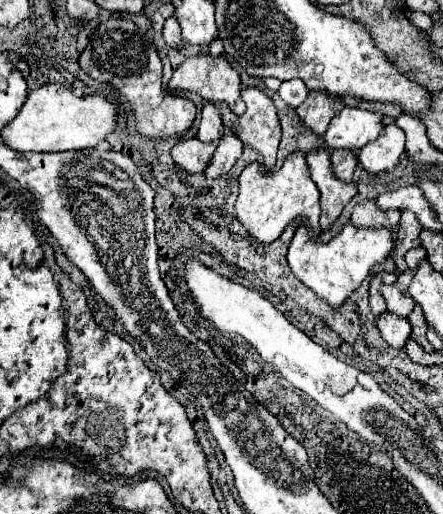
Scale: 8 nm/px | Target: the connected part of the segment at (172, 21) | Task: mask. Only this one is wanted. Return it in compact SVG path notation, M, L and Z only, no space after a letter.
M169 17L169 19L165 21L165 27L163 27L163 37L165 37L167 47L177 49L177 51L181 51L181 49L183 49L181 27L179 27L179 23L177 23L177 19L175 19L175 17Z

